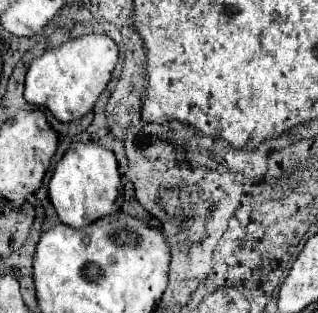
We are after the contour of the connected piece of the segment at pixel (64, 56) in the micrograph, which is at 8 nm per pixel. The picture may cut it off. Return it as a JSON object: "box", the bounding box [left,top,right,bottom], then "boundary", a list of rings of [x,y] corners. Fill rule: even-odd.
{"box":[24,34,118,122],"boundary":[[[88,34],[68,40],[66,44],[46,50],[36,58],[26,74],[24,98],[32,106],[48,108],[60,122],[80,120],[92,112],[118,64],[118,46],[106,34]]]}

